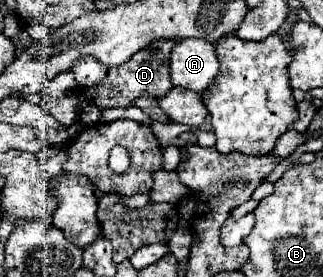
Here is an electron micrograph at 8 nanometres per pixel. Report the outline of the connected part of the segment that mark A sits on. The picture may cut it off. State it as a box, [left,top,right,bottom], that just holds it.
[170,38,218,92]

